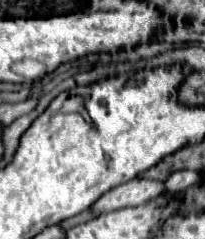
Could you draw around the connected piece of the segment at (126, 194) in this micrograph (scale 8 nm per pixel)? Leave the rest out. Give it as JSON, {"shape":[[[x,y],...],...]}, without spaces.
{"shape":[[[133,179],[129,183],[117,185],[101,199],[97,199],[91,205],[91,211],[95,215],[103,215],[109,211],[125,209],[125,207],[137,207],[141,203],[149,203],[151,199],[159,197],[165,191],[165,185],[161,181],[149,181],[149,179]]]}

